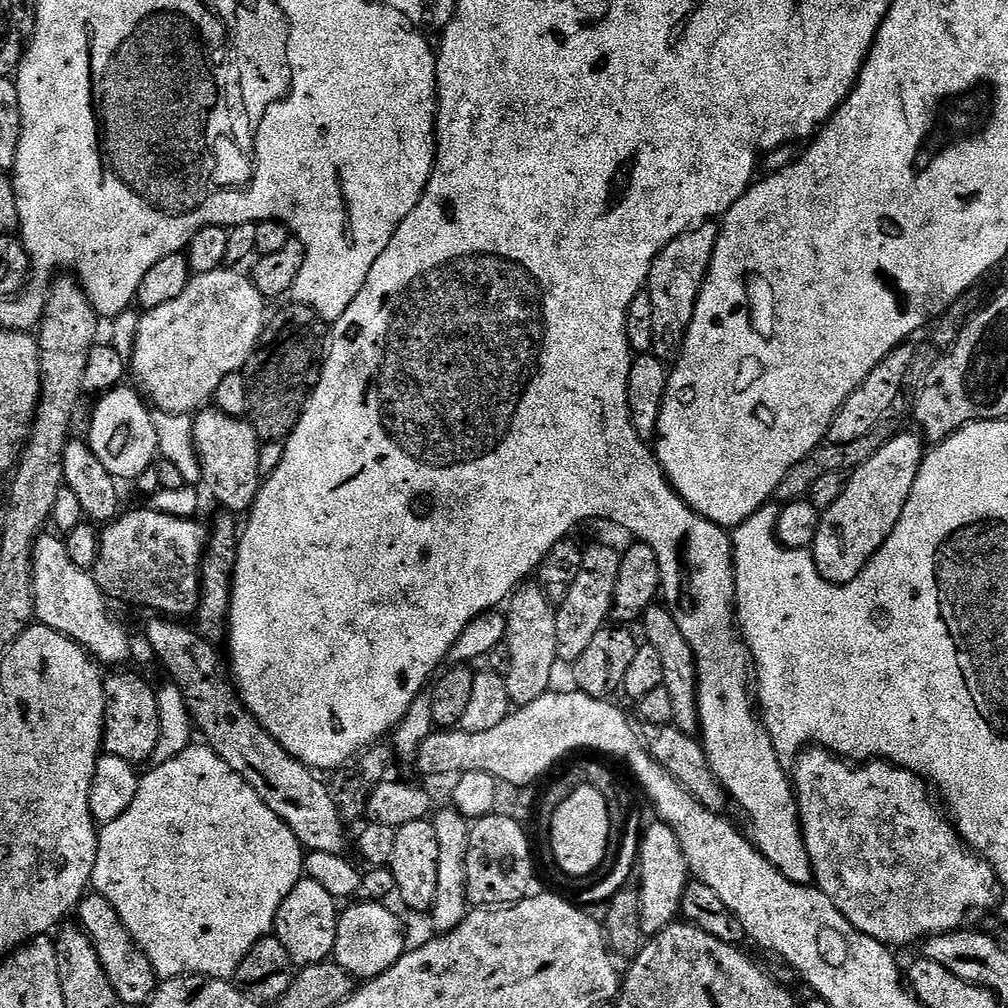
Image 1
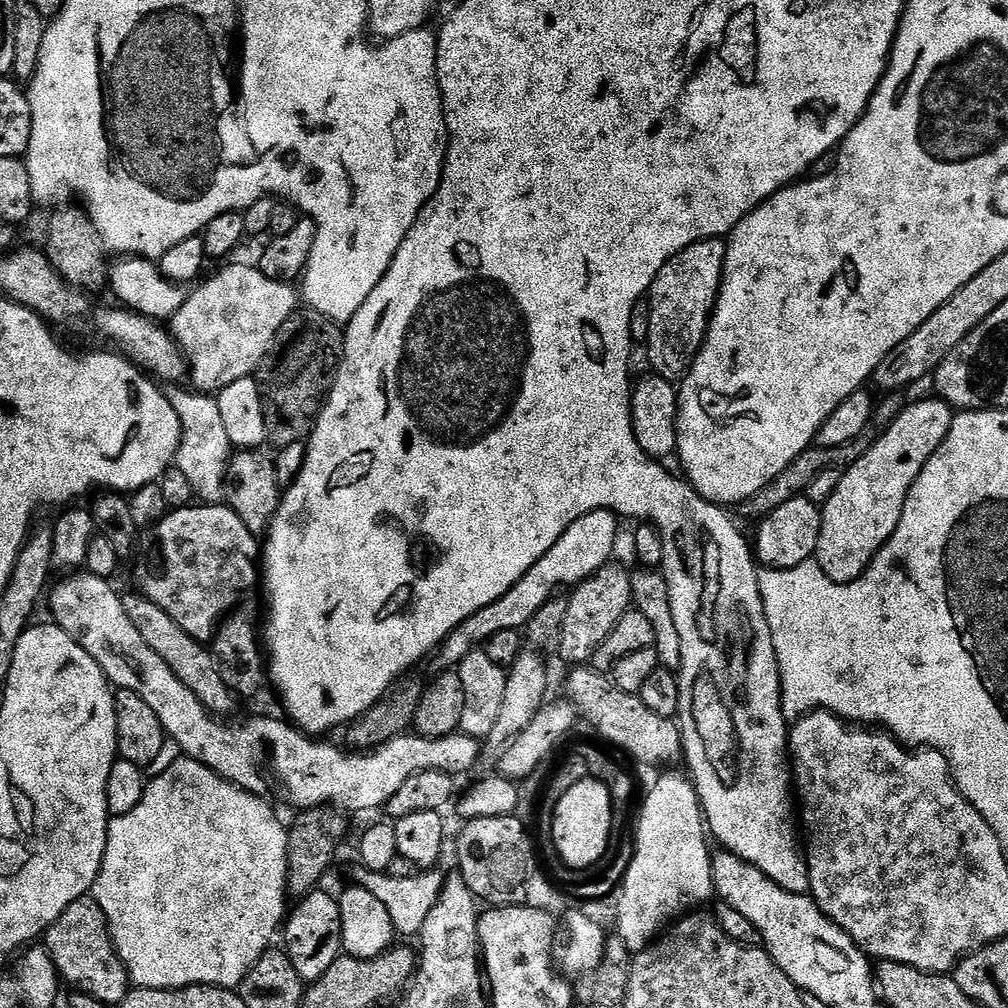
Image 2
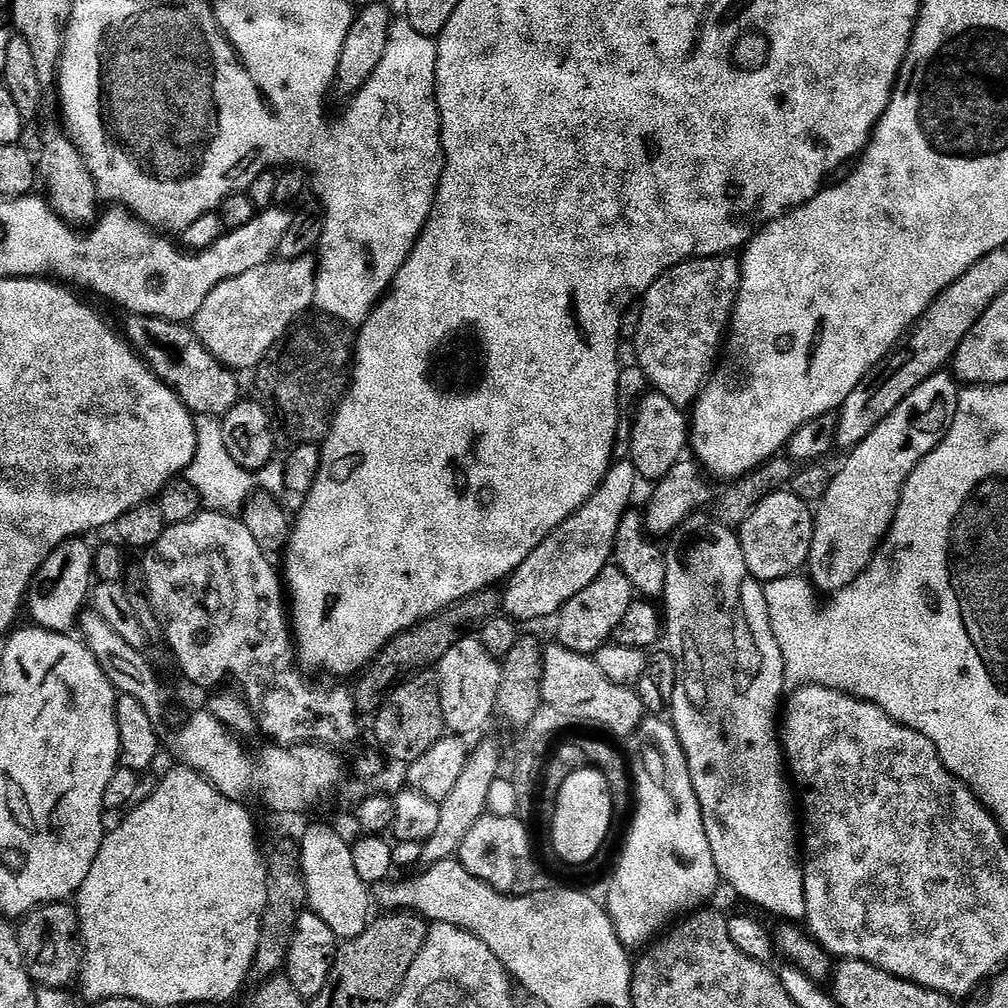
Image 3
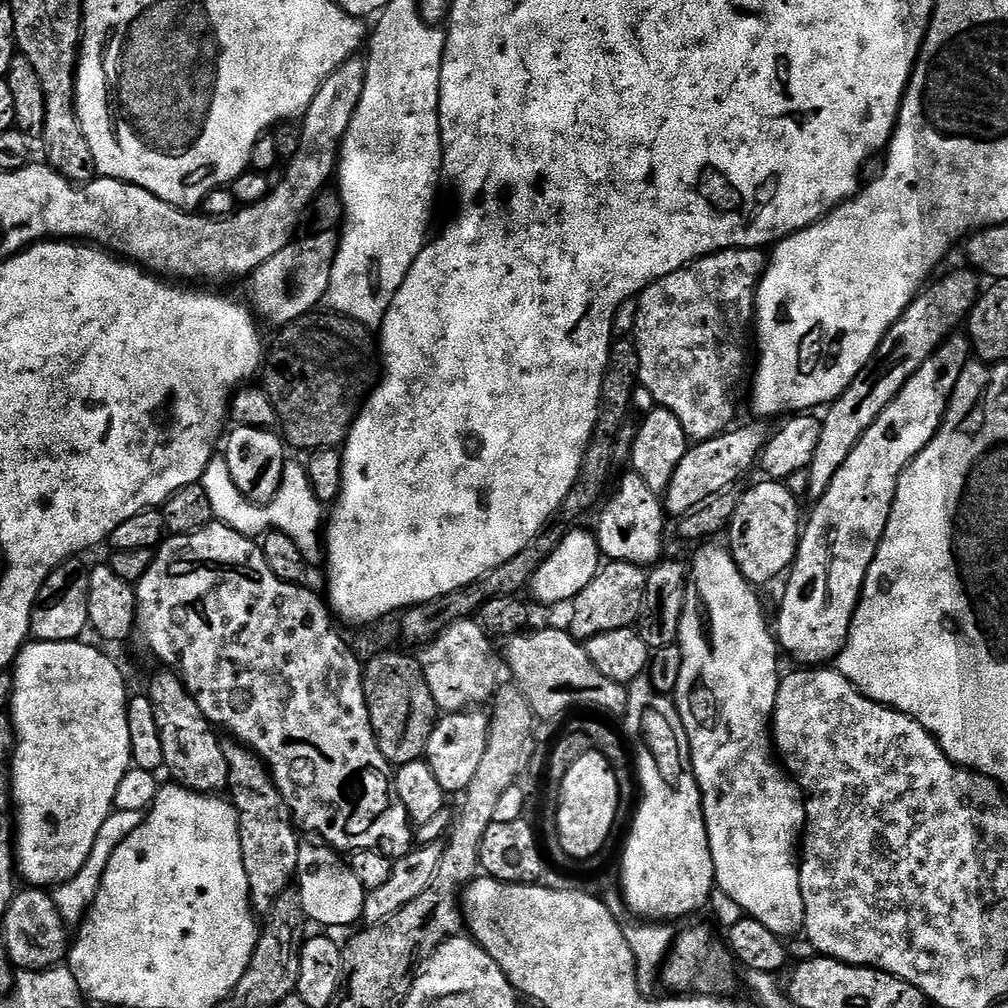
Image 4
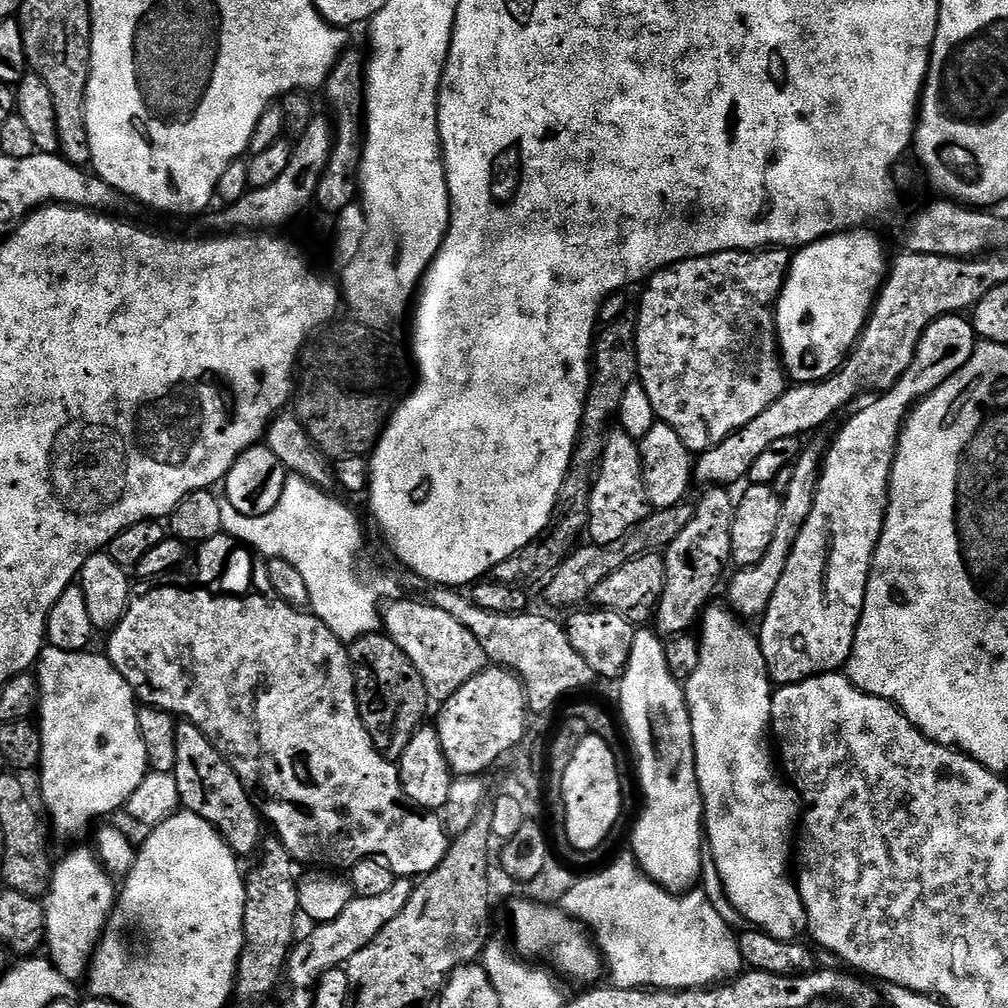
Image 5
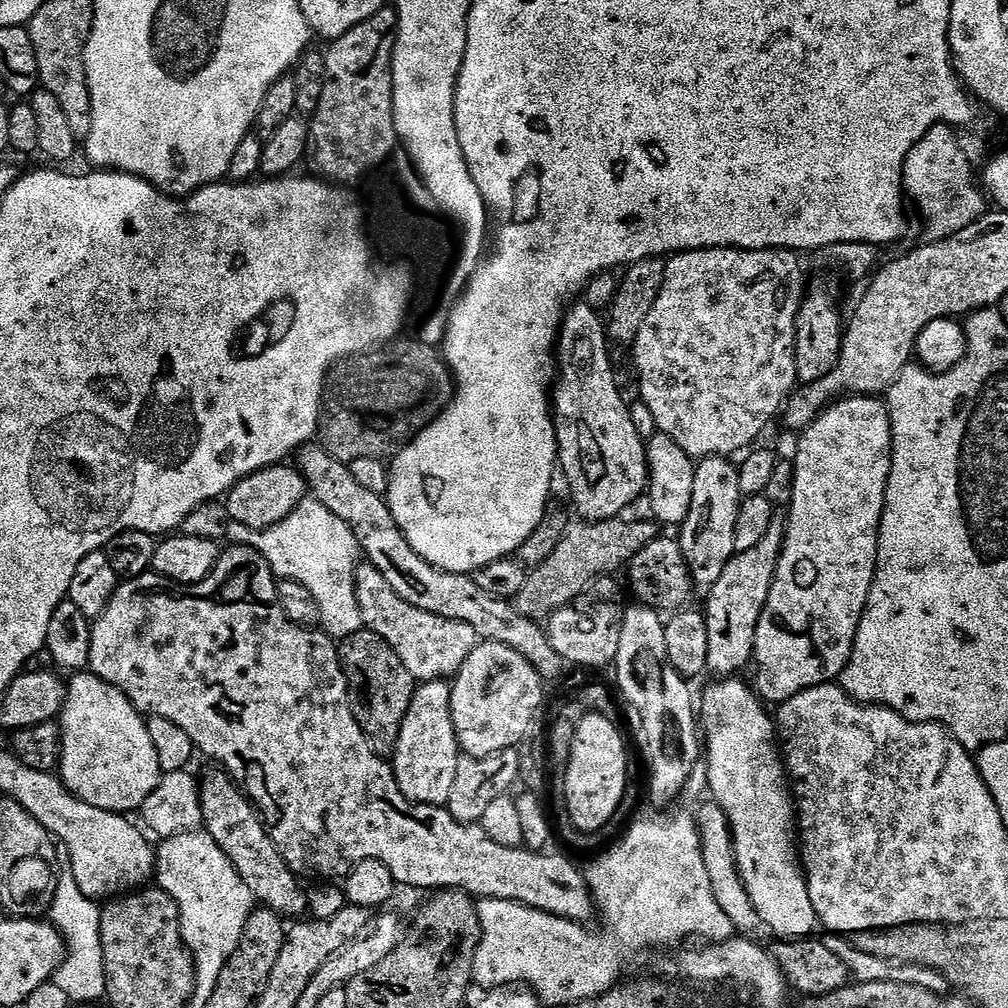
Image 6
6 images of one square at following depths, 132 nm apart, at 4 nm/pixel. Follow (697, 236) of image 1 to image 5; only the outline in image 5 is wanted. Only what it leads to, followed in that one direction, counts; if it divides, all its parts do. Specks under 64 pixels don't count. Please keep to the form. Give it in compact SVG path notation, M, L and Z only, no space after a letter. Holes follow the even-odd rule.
M775 246L767 250L737 250L734 252L715 252L709 256L695 256L684 260L680 264L673 264L670 268L664 268L647 281L648 289L640 300L640 316L636 321L636 349L638 350L638 381L645 388L646 395L650 398L650 404L656 412L659 423L670 426L682 438L682 442L688 447L688 451L699 454L718 446L730 434L742 430L746 422L754 422L770 402L774 402L789 387L790 381L784 370L784 361L780 358L780 345L776 338L776 299L780 297L780 291L784 280L788 276L790 256L785 249Z

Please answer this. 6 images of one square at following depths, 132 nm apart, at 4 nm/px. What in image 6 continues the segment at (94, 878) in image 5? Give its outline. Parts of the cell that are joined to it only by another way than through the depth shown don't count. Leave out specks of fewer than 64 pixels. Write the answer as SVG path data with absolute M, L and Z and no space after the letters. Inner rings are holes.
M65 871L58 882L50 922L64 935L64 944L68 948L68 955L56 972L54 983L66 993L66 998L73 1005L92 1004L95 1000L105 999L106 966L102 958L101 911L101 905L97 901L82 894L72 871Z

